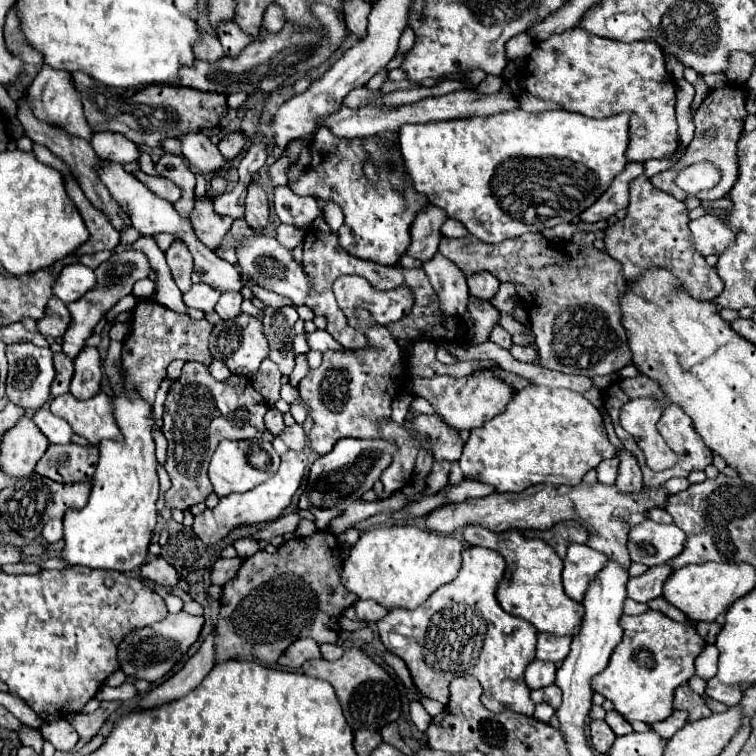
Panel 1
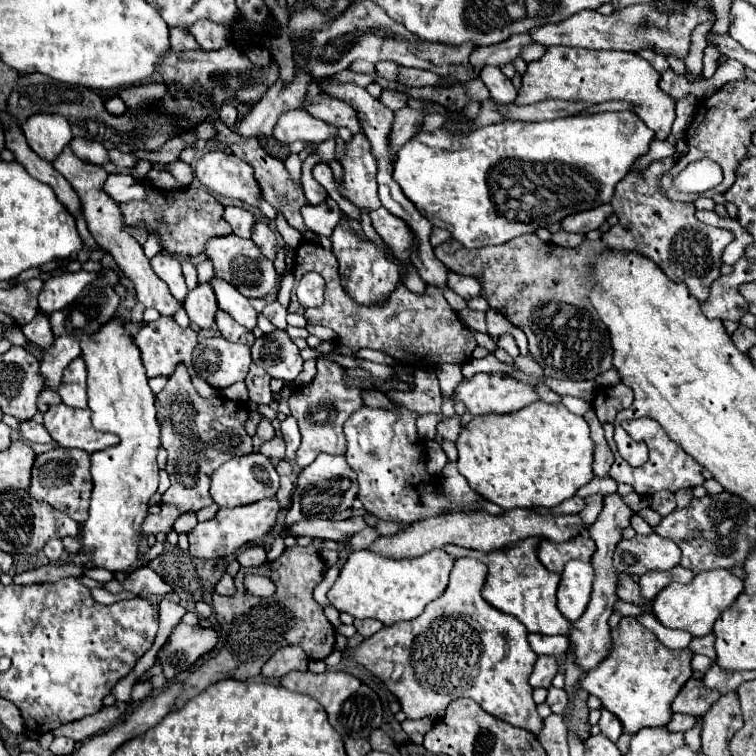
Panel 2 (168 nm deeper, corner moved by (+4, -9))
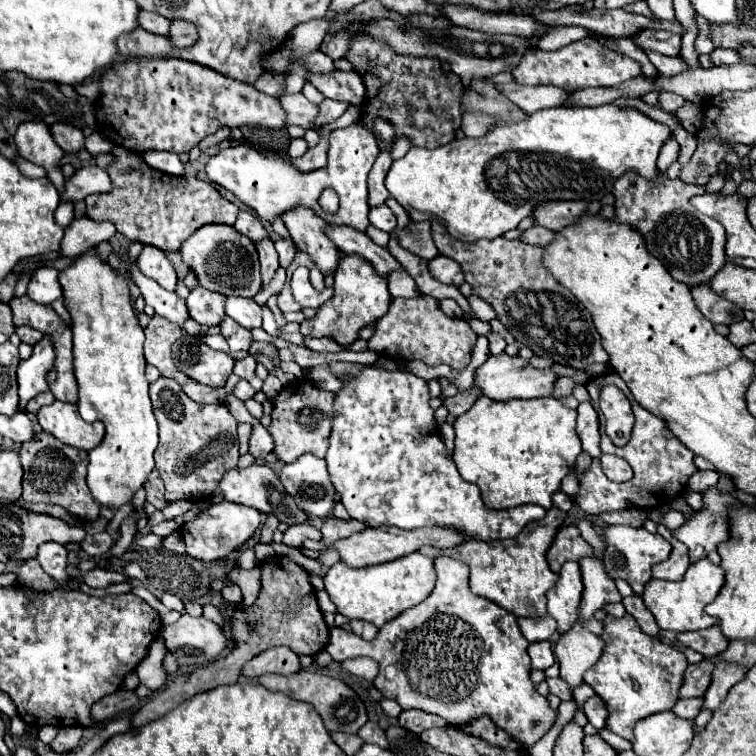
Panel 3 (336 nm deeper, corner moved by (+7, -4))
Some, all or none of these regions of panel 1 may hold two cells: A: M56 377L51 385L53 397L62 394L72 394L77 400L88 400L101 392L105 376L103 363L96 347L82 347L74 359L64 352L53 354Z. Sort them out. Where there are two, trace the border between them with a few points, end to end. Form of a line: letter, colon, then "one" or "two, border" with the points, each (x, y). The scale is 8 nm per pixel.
A: two, border (73, 359), (74, 371), (68, 387), (69, 392)

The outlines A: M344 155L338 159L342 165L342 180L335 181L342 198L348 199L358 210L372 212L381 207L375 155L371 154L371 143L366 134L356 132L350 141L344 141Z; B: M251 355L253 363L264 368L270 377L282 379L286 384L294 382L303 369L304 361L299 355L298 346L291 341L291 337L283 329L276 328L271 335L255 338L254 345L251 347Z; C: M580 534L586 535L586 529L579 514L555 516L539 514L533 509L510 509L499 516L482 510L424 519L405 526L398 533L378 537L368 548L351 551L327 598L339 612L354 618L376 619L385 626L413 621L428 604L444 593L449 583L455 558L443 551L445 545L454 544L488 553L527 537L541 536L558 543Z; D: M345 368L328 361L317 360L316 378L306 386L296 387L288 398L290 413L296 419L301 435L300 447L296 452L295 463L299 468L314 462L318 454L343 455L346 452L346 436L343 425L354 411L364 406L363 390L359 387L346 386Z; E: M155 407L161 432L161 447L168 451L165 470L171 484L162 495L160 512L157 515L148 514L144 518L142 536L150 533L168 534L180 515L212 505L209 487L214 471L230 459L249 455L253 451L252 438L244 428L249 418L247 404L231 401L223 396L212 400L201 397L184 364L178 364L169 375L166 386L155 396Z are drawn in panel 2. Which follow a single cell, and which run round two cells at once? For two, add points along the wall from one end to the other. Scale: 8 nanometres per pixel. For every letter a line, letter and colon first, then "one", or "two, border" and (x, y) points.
A: one
B: one
C: two, border (366, 548), (392, 558), (418, 556), (434, 548), (441, 548)
D: one
E: one

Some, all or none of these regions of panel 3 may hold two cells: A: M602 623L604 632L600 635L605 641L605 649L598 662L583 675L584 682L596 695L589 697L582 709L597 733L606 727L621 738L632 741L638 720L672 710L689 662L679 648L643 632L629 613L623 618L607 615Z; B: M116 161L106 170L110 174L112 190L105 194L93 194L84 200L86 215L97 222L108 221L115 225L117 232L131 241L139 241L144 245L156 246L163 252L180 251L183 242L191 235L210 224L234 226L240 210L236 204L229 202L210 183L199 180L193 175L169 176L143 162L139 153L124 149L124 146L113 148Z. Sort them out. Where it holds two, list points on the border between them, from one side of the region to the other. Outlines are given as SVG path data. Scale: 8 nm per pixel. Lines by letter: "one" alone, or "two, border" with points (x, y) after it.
A: two, border (595, 695), (600, 697), (608, 711), (606, 726)
B: one

